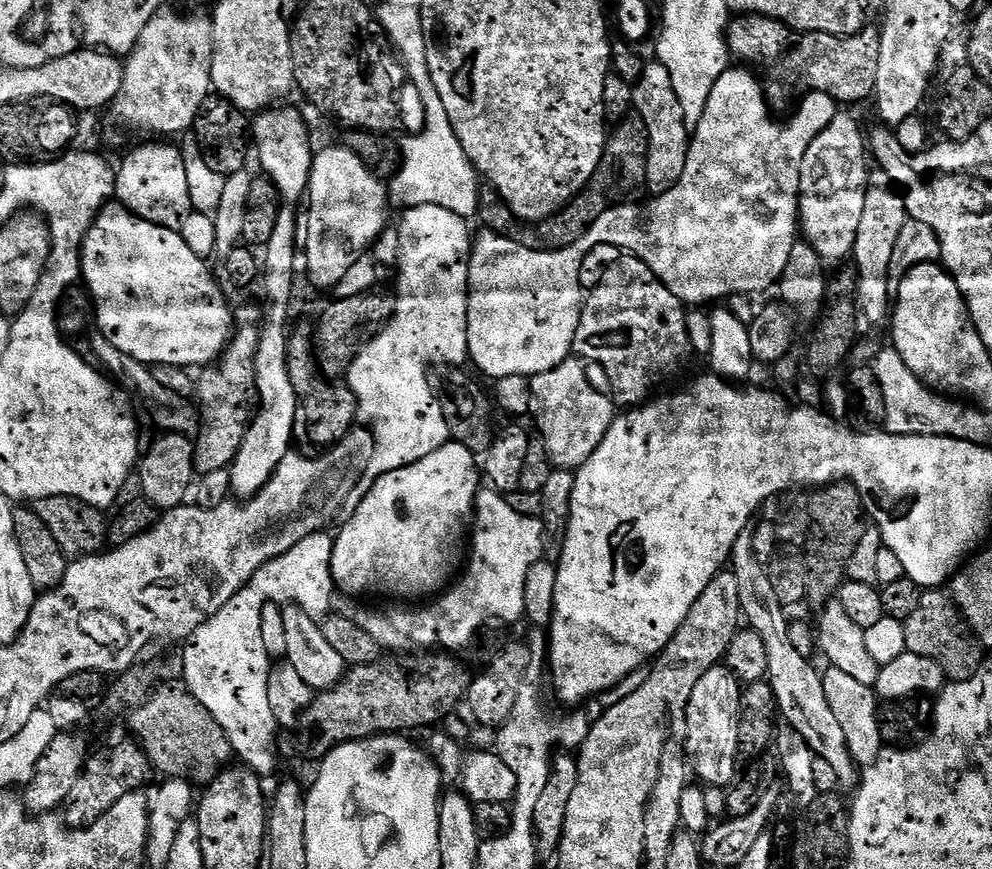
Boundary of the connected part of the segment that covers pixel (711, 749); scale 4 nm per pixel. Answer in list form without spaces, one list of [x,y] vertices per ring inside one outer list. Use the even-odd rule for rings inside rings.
[[[726,666],[711,668],[702,678],[698,678],[698,686],[694,686],[694,694],[690,694],[690,702],[686,710],[686,730],[684,731],[684,747],[686,760],[696,771],[701,785],[727,789],[736,779],[736,756],[741,755],[738,726],[740,725],[741,681]]]

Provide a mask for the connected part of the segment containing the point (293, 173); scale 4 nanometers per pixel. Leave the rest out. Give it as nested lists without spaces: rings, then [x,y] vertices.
[[[284,106],[261,111],[253,119],[250,134],[255,153],[258,152],[261,171],[274,182],[285,203],[296,202],[307,195],[314,147],[310,144],[308,128],[301,114],[294,108],[280,107]]]

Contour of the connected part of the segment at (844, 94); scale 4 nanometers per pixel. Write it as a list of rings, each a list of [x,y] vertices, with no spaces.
[[[866,26],[861,32],[853,32],[850,36],[831,36],[817,32],[797,35],[784,60],[789,86],[830,94],[830,98],[841,105],[856,104],[867,96],[869,99],[875,93],[878,82],[880,49],[880,28],[872,27]]]

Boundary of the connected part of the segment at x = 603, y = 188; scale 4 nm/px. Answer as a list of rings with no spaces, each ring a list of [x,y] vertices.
[[[629,114],[611,129],[607,137],[604,153],[598,162],[598,170],[590,178],[590,182],[582,189],[574,199],[564,205],[559,212],[550,218],[539,221],[535,226],[523,220],[516,219],[513,212],[506,206],[506,202],[491,186],[484,186],[477,194],[478,220],[484,223],[483,227],[490,232],[497,232],[499,236],[510,238],[522,246],[526,246],[535,252],[557,252],[566,246],[574,246],[606,210],[617,208],[620,204],[626,204],[637,199],[641,191],[647,189],[646,162],[648,161],[648,131],[646,122],[635,114]]]

